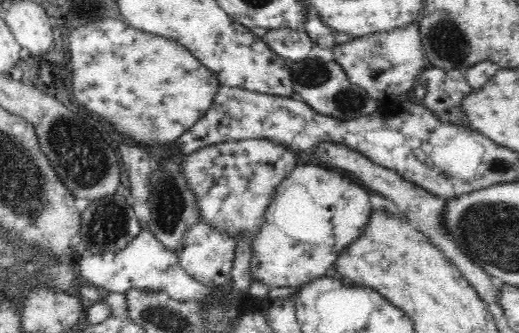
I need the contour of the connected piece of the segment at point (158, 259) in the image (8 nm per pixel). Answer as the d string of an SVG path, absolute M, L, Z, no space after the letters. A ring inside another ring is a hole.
M142 231L139 233L124 249L116 253L104 252L101 254L92 254L88 257L80 257L75 261L78 277L81 283L89 286L94 286L100 289L104 294L112 293L126 293L129 289L138 288L143 290L154 290L166 292L172 299L176 301L200 301L213 298L215 296L215 289L207 285L202 285L193 277L190 277L179 264L179 257L176 252L168 249L158 241L152 232Z

